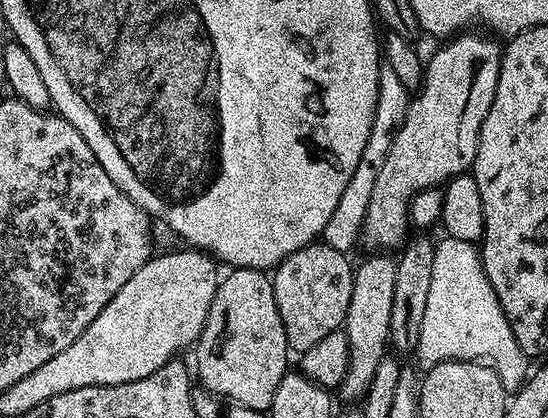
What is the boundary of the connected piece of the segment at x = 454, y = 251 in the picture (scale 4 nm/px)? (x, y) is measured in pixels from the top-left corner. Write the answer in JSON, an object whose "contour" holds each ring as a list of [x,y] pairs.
{"contour":[[[447,237],[441,240],[434,249],[434,273],[415,358],[420,358],[424,369],[446,359],[483,361],[498,373],[505,392],[515,393],[529,378],[530,359],[518,345],[510,329],[510,321],[506,321],[506,313],[494,293],[494,285],[490,285],[490,277],[486,277],[477,244]]]}

